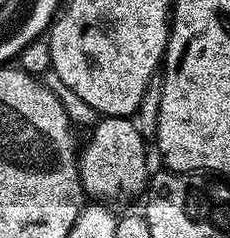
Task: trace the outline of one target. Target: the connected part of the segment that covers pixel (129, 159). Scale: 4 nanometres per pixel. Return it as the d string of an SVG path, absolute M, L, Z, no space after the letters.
M109 115L100 118L94 126L90 128L91 136L87 139L87 144L82 144L79 156L79 176L83 186L84 196L95 201L106 201L114 205L118 199L131 199L134 195L142 196L147 190L149 170L147 171L147 147L148 144L133 129L130 118L121 115Z

